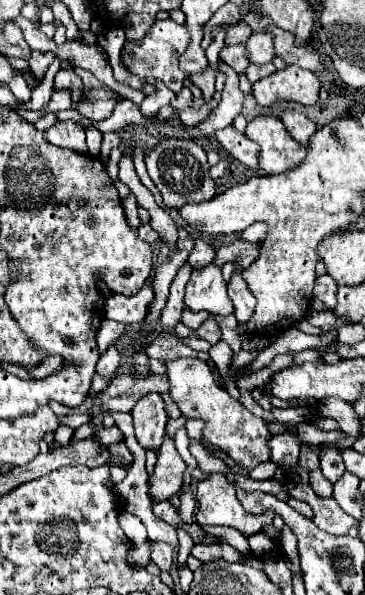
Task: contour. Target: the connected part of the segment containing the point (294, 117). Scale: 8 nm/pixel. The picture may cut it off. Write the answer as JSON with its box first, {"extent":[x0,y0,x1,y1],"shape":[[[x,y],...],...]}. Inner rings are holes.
{"extent":[279,109,317,147],"shape":[[[285,109],[279,119],[283,121],[285,129],[293,135],[293,139],[299,141],[299,143],[305,145],[305,147],[307,147],[307,143],[309,143],[309,135],[313,135],[313,133],[317,131],[317,125],[315,125],[309,117],[305,117],[303,113],[291,111],[291,109]]]}

